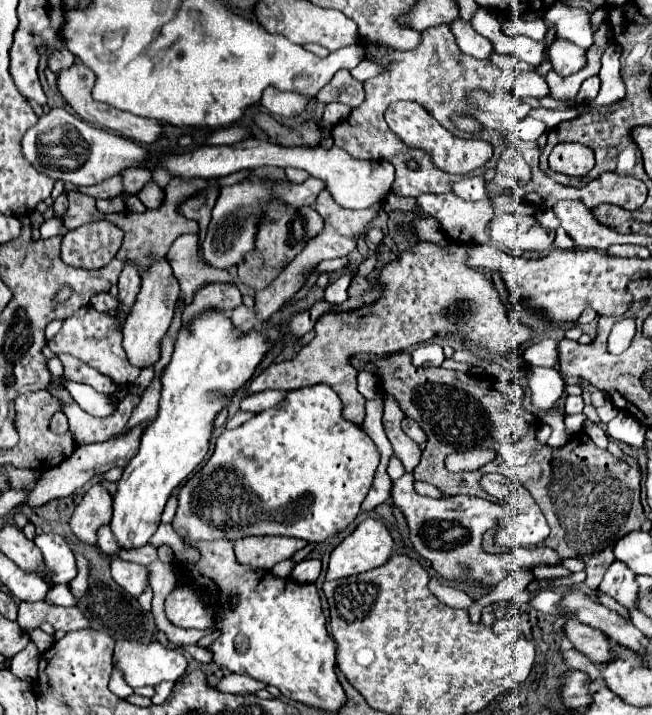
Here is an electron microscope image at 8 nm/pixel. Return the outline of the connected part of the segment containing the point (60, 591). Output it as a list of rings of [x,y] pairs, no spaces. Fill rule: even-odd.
[[[54,585],[45,597],[49,604],[58,606],[75,606],[77,599],[72,595],[68,585]]]

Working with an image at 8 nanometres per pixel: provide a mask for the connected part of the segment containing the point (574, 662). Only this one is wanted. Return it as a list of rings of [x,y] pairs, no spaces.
[[[569,650],[569,652],[563,652],[563,656],[565,656],[565,660],[567,660],[567,664],[571,664],[573,668],[577,668],[577,670],[583,670],[583,672],[589,672],[591,676],[595,674],[595,664],[585,656],[585,654],[581,654],[579,650]]]

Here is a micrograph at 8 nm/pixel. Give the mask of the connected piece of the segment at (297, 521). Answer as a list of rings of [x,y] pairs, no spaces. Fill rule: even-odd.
[[[315,384],[315,386],[291,390],[291,392],[287,392],[285,400],[279,402],[277,406],[273,406],[273,408],[257,414],[257,416],[253,416],[249,422],[241,424],[235,430],[225,430],[217,438],[213,456],[179,490],[179,508],[177,508],[177,514],[175,514],[175,520],[173,520],[173,528],[181,536],[191,536],[191,540],[219,540],[219,538],[239,540],[239,538],[245,538],[245,536],[251,536],[251,534],[283,534],[283,536],[303,538],[307,542],[325,542],[329,536],[345,530],[355,520],[355,516],[359,514],[361,502],[365,500],[365,496],[367,496],[367,492],[371,488],[373,474],[375,474],[377,466],[379,466],[377,446],[363,432],[363,428],[359,428],[351,420],[343,418],[343,402],[341,402],[341,398],[335,394],[335,390],[331,386],[327,386],[327,384]]]

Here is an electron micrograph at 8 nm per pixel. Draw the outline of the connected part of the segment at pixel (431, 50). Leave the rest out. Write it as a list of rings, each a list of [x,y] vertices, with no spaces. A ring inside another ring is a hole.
[[[445,24],[423,30],[421,42],[413,50],[395,50],[391,46],[379,46],[379,44],[367,46],[365,50],[367,50],[365,58],[375,62],[375,64],[385,66],[385,70],[379,76],[365,82],[365,102],[359,104],[357,108],[353,108],[351,116],[345,122],[339,122],[331,130],[331,136],[335,140],[335,146],[347,150],[353,158],[393,162],[395,168],[397,168],[395,170],[395,182],[391,186],[393,194],[399,194],[399,196],[405,196],[405,198],[417,198],[421,194],[451,192],[451,182],[457,182],[461,177],[483,176],[487,168],[495,168],[495,162],[499,160],[501,152],[509,145],[517,146],[523,154],[527,154],[525,148],[529,148],[531,154],[538,154],[532,159],[525,157],[530,167],[533,168],[531,166],[533,162],[539,163],[541,151],[538,140],[527,142],[527,140],[519,138],[519,124],[525,118],[519,118],[515,113],[512,115],[512,120],[508,122],[506,119],[501,119],[501,116],[495,114],[495,112],[483,112],[483,110],[477,110],[475,106],[469,104],[469,92],[473,92],[473,90],[491,92],[495,88],[495,80],[499,78],[501,72],[499,72],[497,66],[491,64],[489,58],[479,60],[479,58],[473,58],[469,54],[463,54],[459,50],[459,46],[455,44],[451,30]],[[397,100],[411,100],[411,102],[421,104],[447,130],[455,128],[455,124],[451,120],[453,112],[461,112],[461,114],[477,118],[483,124],[483,130],[477,134],[477,138],[493,144],[493,156],[489,158],[489,162],[485,166],[477,168],[465,176],[445,174],[443,170],[433,166],[430,155],[426,151],[408,148],[387,126],[383,114],[391,106],[391,102],[397,102]],[[409,158],[415,158],[419,162],[419,168],[407,168],[405,160],[409,160]]]

